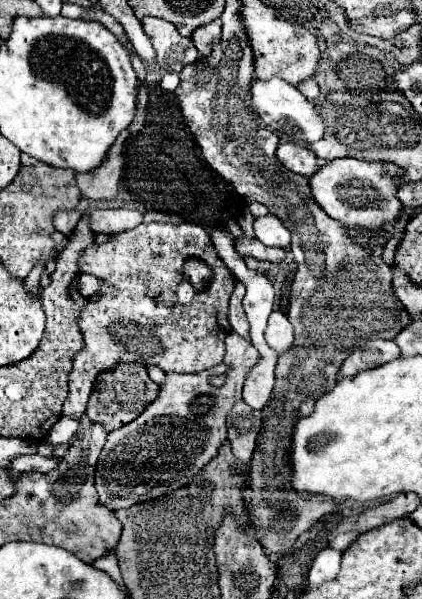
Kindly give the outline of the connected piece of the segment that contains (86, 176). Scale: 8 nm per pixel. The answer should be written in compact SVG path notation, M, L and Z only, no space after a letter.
M126 129L125 133L115 141L113 149L109 149L109 157L105 159L105 165L101 165L101 169L77 175L79 189L89 203L103 203L117 199L123 176L122 152L129 136L129 129Z

